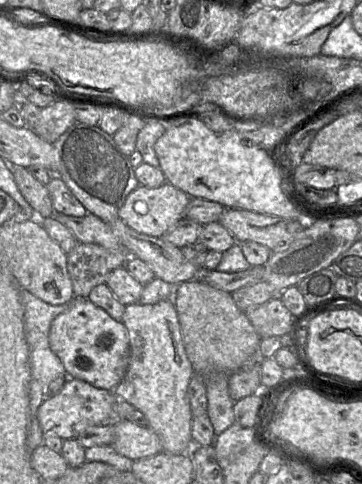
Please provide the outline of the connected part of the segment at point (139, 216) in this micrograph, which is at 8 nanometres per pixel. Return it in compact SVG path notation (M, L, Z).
M165 182L157 188L139 185L126 197L118 211L119 218L135 231L153 237L162 237L185 217L191 197L181 189Z

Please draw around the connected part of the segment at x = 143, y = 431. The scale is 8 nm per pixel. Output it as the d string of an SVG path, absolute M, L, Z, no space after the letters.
M115 420L115 438L111 446L133 461L163 451L159 437L149 426L141 427L130 420Z

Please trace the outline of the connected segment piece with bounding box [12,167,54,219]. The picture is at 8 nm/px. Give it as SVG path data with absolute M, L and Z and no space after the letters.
M12 167L12 174L21 194L35 211L36 218L53 217L54 208L47 186L24 167Z

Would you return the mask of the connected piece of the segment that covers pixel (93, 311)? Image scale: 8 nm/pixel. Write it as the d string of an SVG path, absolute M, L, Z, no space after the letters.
M74 297L68 310L54 319L50 327L49 343L62 361L68 378L114 391L125 375L129 355L127 329L122 321L113 319L88 298Z

